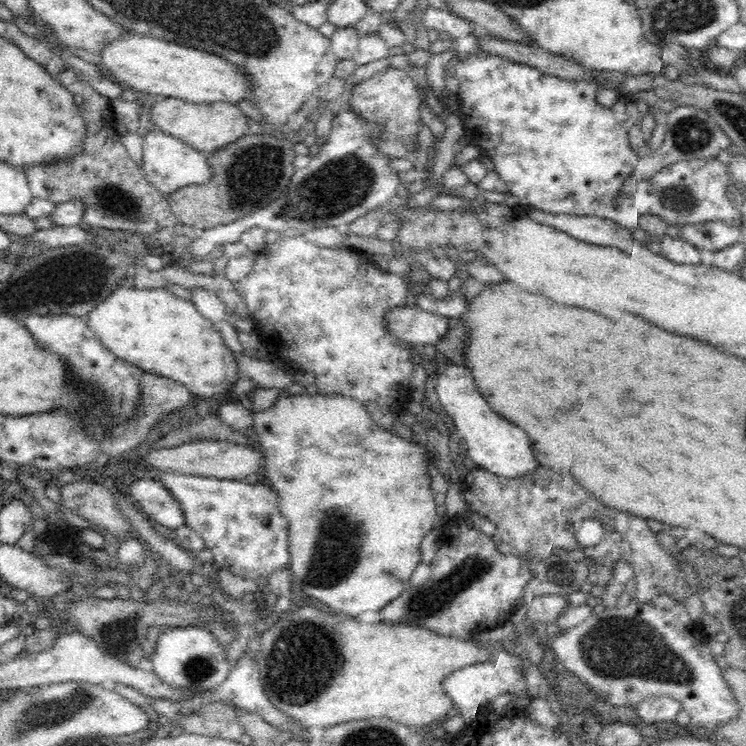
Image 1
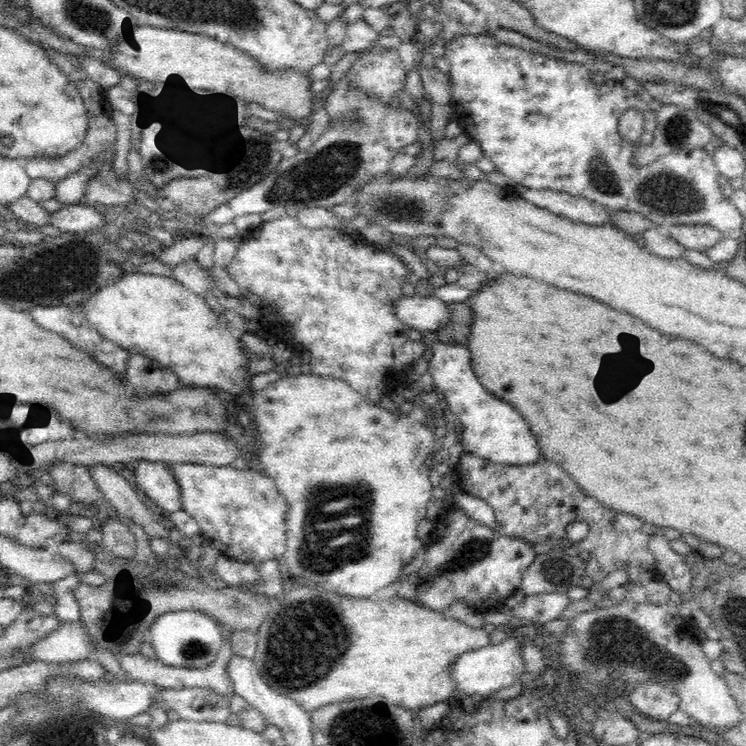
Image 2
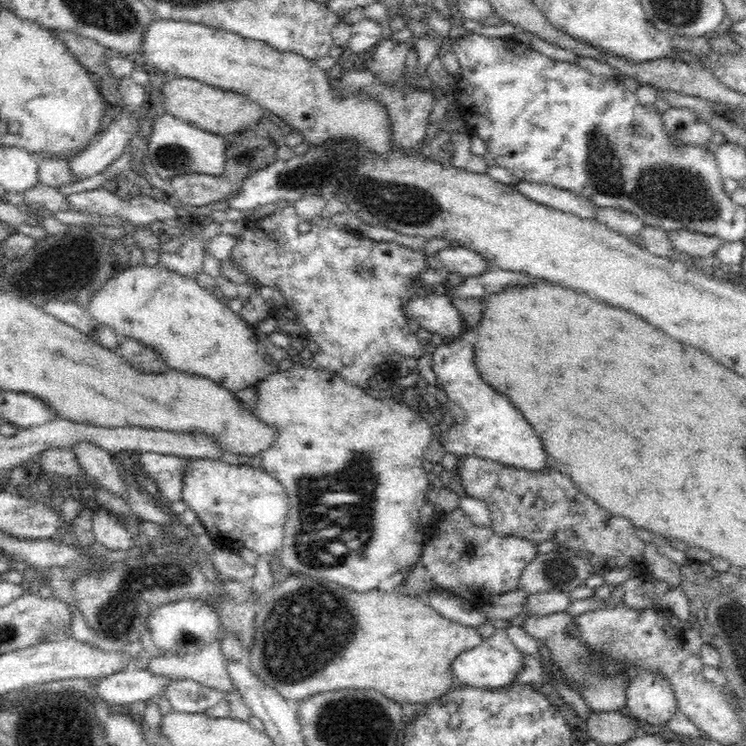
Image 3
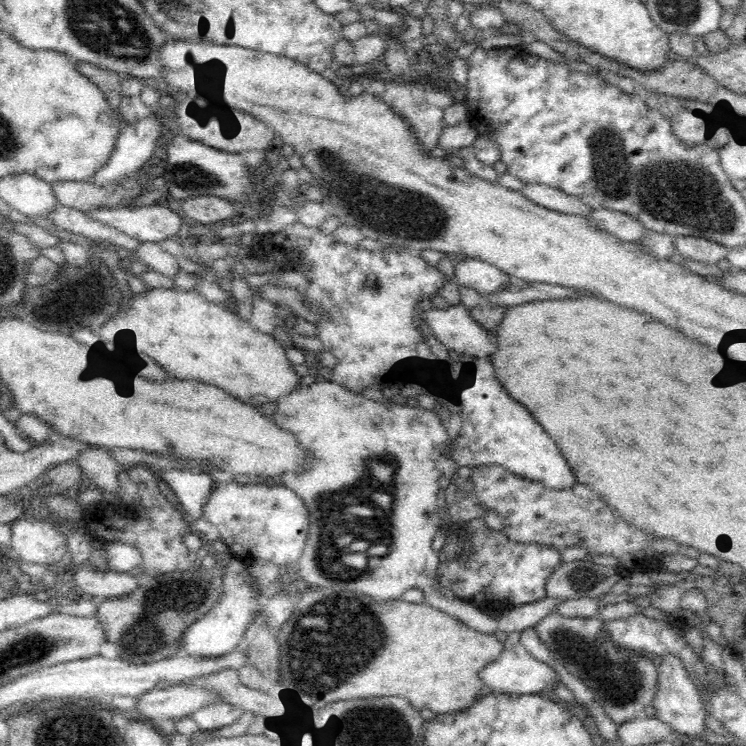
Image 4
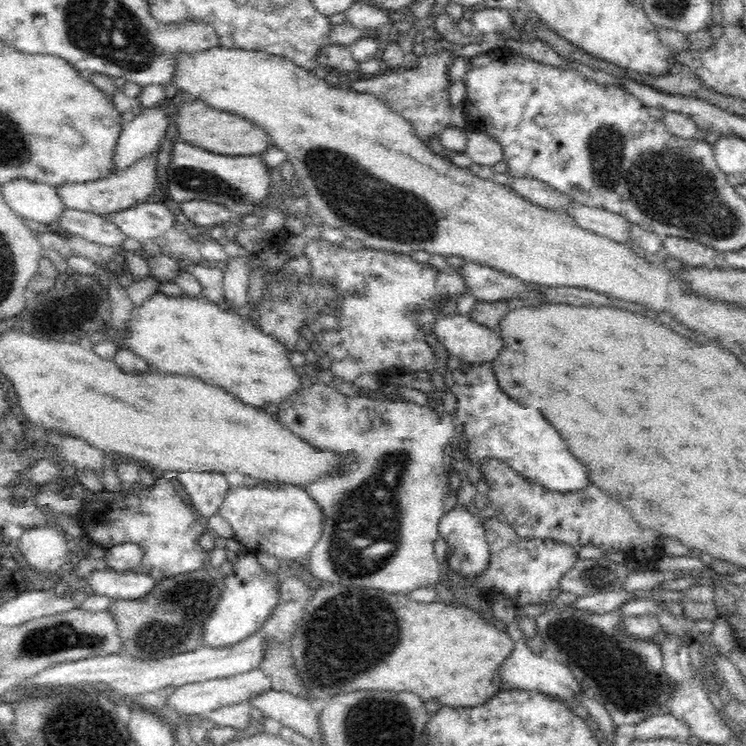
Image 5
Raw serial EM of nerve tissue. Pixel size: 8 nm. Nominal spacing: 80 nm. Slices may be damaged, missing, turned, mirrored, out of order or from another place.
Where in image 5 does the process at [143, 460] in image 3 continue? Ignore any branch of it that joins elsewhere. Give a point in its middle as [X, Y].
[206, 488]

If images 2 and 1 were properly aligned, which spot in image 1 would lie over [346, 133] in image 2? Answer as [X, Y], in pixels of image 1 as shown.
[354, 149]

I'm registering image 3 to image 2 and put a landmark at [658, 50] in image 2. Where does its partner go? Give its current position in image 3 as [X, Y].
[664, 53]

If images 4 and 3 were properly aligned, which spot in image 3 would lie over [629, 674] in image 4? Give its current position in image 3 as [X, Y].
[610, 667]

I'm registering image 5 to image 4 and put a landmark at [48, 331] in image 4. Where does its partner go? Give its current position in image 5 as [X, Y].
[42, 333]

